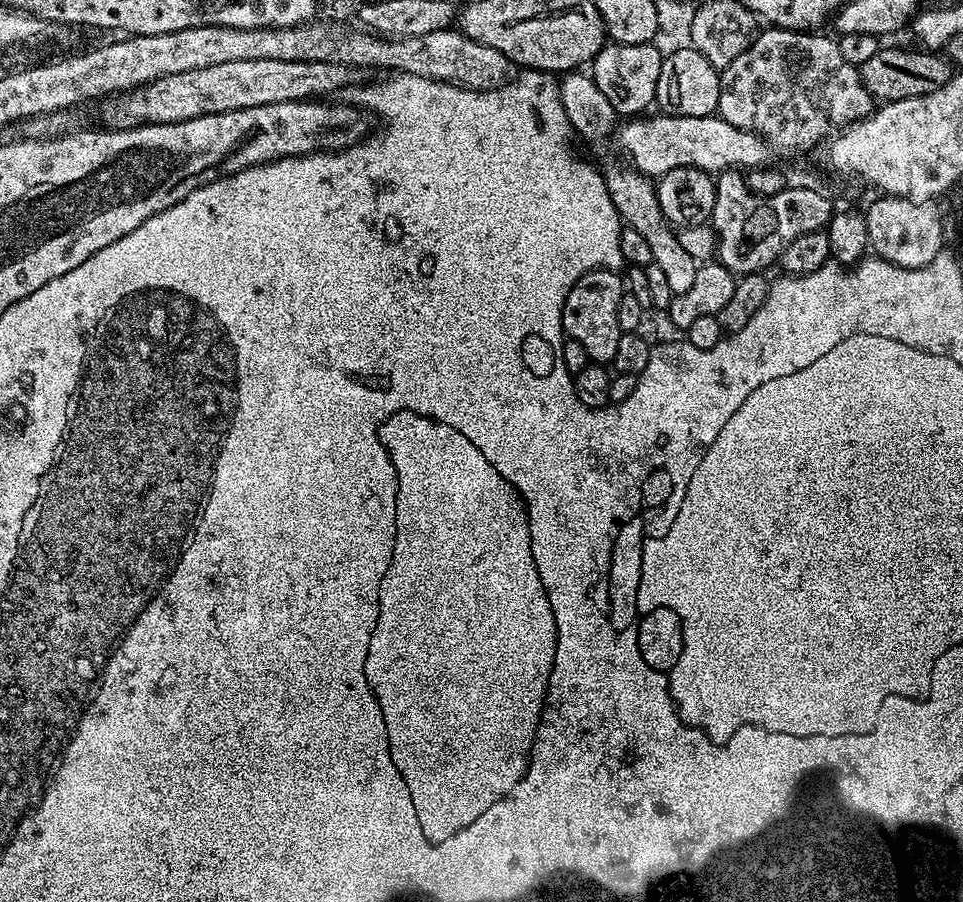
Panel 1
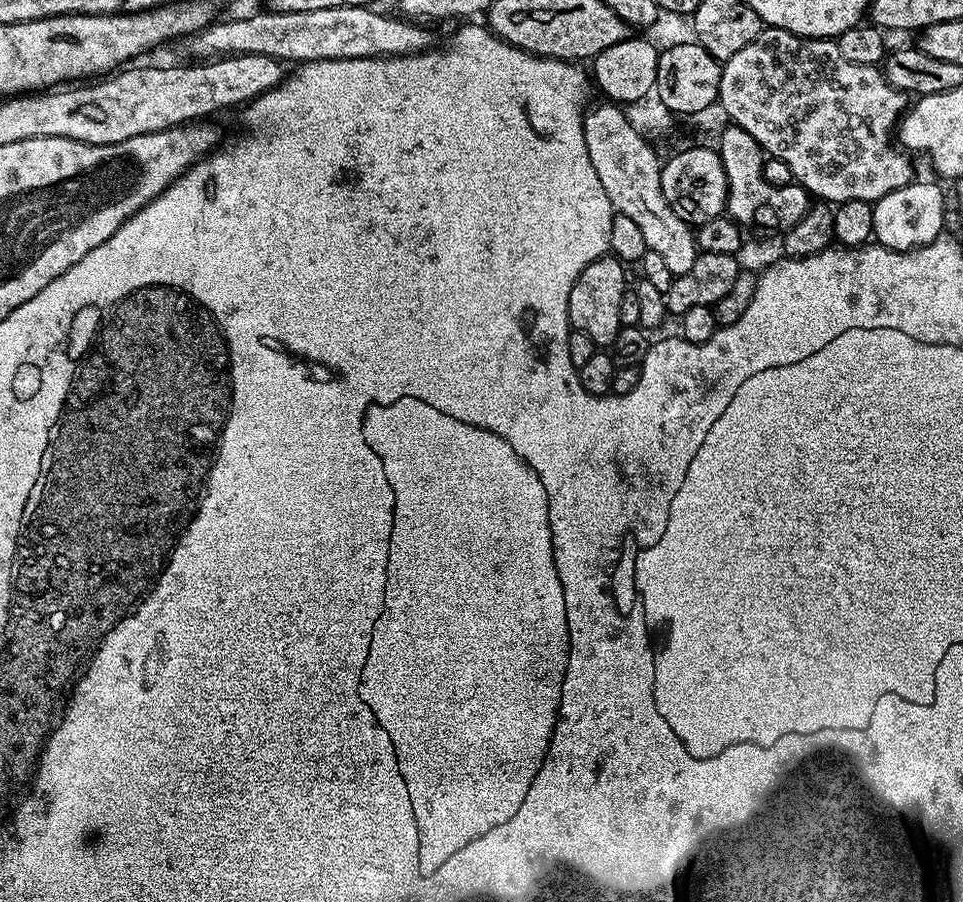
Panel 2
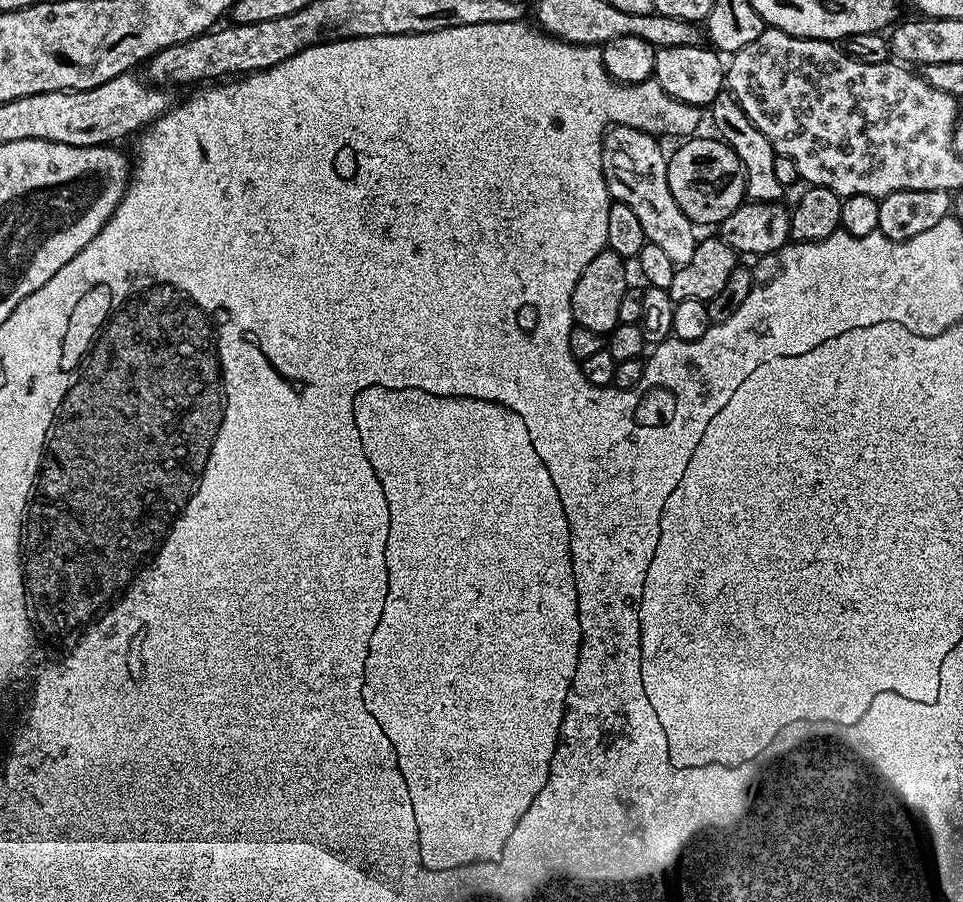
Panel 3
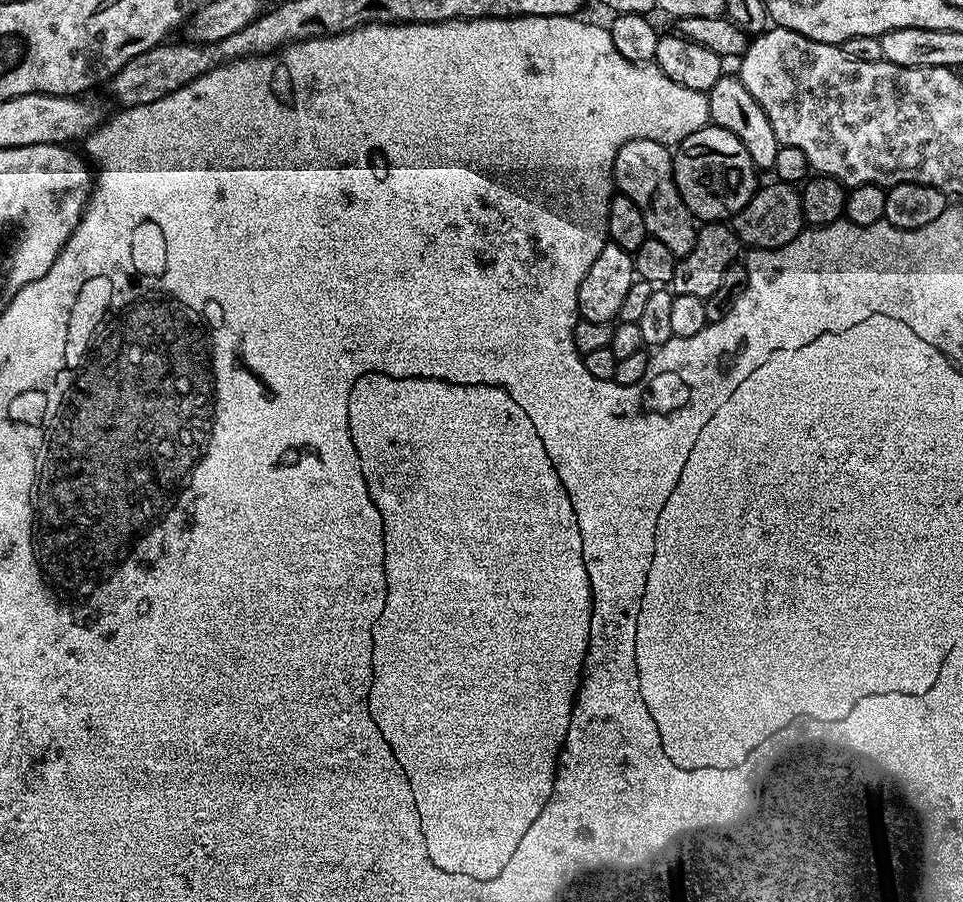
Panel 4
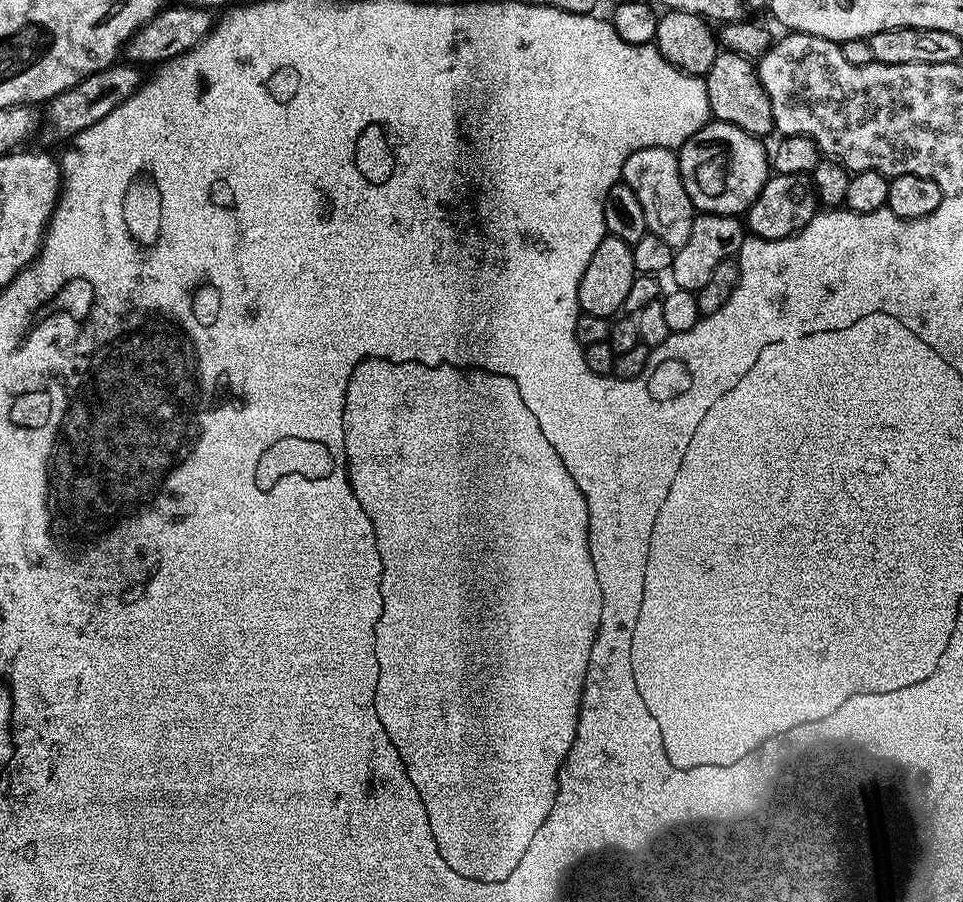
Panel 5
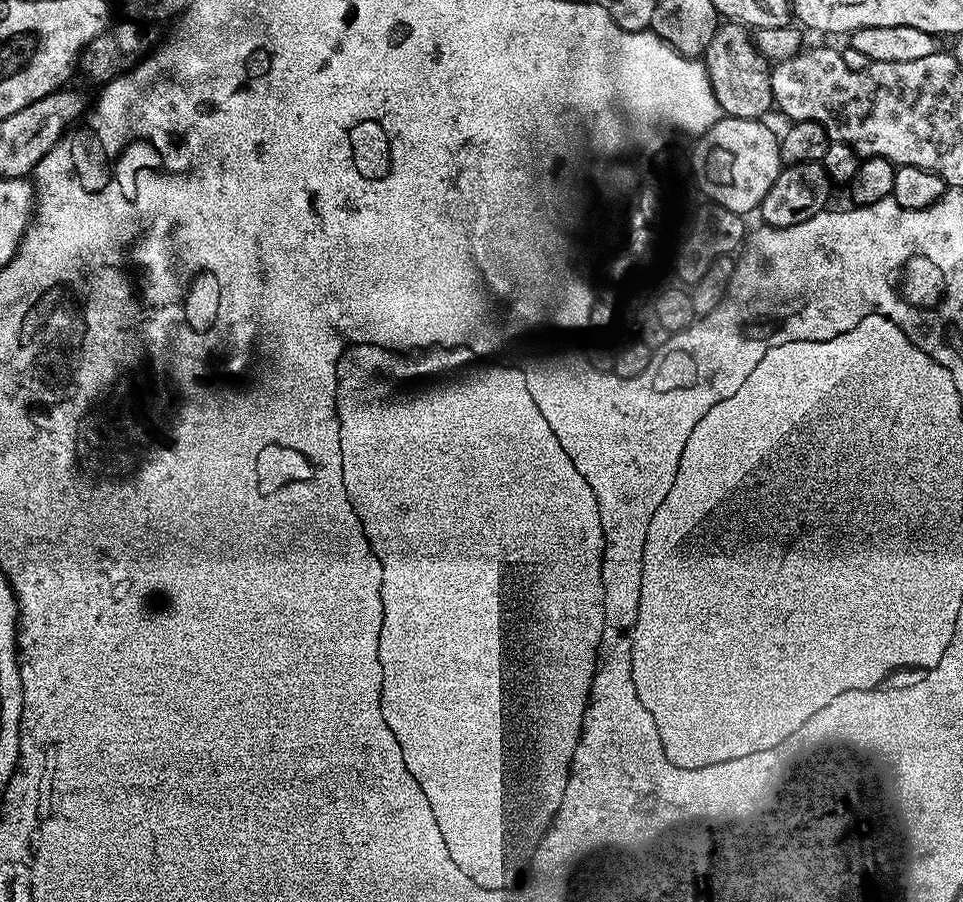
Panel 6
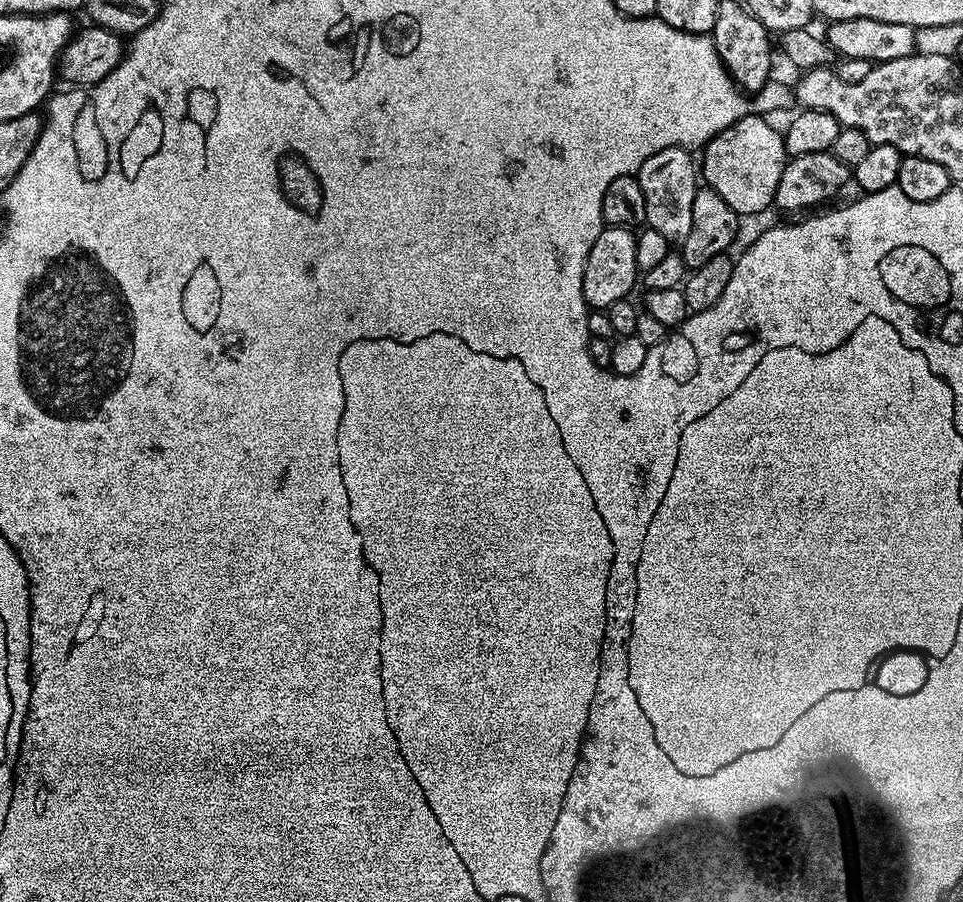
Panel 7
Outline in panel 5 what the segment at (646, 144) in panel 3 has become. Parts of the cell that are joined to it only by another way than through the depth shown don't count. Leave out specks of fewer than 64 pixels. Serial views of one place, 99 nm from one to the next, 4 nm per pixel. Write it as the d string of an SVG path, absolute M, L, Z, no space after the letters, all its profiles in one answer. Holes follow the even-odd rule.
M643 148L630 158L626 158L622 182L634 190L638 203L646 214L648 231L658 234L672 249L686 246L686 238L690 238L690 226L694 219L694 209L690 202L690 194L686 194L686 186L680 173L680 157L670 148Z

